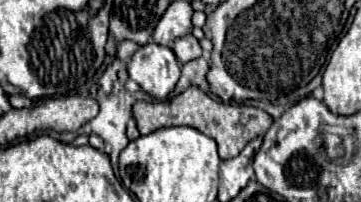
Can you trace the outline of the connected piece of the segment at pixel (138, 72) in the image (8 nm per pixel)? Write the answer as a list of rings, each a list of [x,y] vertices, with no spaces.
[[[155,42],[141,46],[133,54],[127,70],[129,78],[157,100],[165,100],[181,76],[181,64],[173,50]]]

